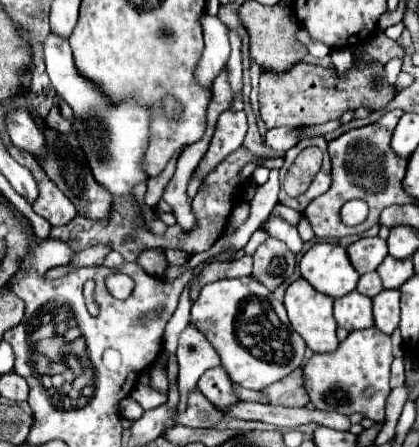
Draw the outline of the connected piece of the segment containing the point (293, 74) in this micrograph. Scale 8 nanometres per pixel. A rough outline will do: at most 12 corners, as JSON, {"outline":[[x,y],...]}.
{"outline":[[298,61],[260,77],[266,129],[322,125],[394,97],[382,65],[336,71]]}

